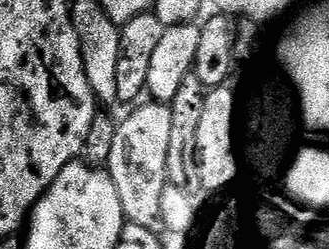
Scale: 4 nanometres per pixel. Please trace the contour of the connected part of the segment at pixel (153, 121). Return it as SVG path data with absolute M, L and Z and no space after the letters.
M154 101L140 102L135 109L124 123L117 126L117 137L113 137L113 150L109 152L105 170L111 174L113 185L117 185L124 220L141 225L141 229L158 232L163 227L161 193L169 186L167 170L173 113L168 104Z

